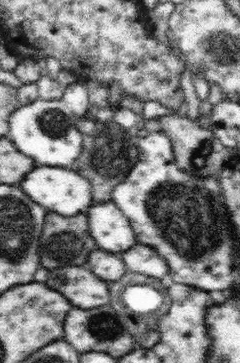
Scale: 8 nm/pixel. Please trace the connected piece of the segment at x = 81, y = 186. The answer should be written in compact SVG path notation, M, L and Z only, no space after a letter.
M36 167L20 187L50 212L72 217L92 207L92 185L88 181L74 169Z

